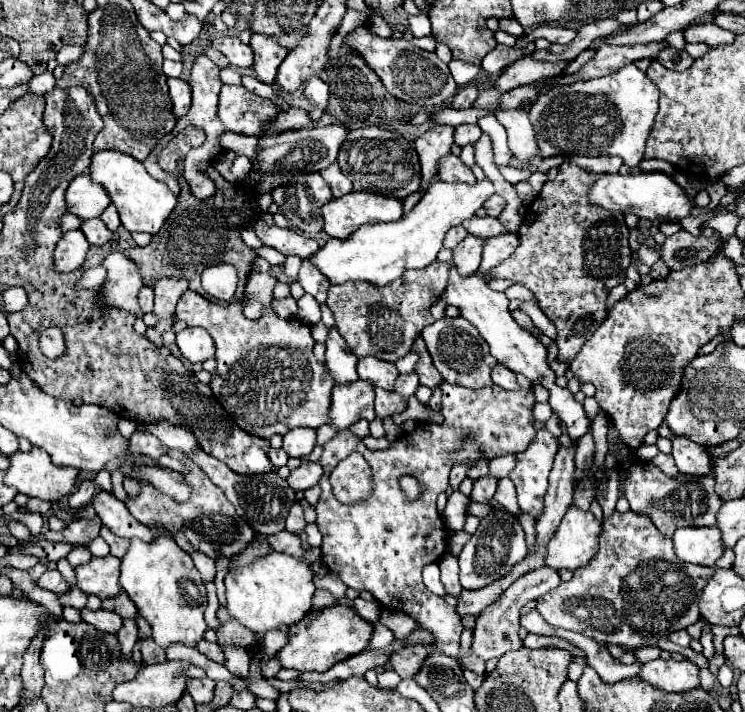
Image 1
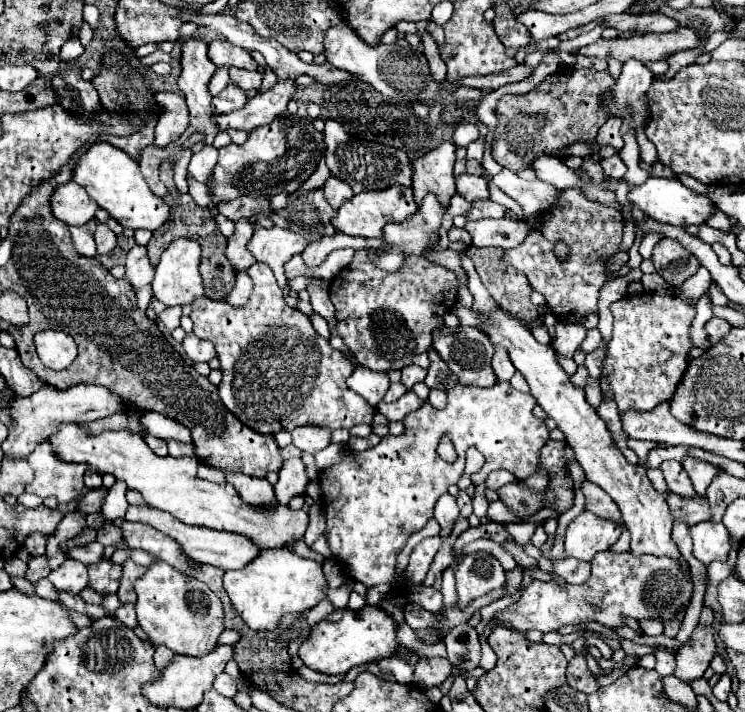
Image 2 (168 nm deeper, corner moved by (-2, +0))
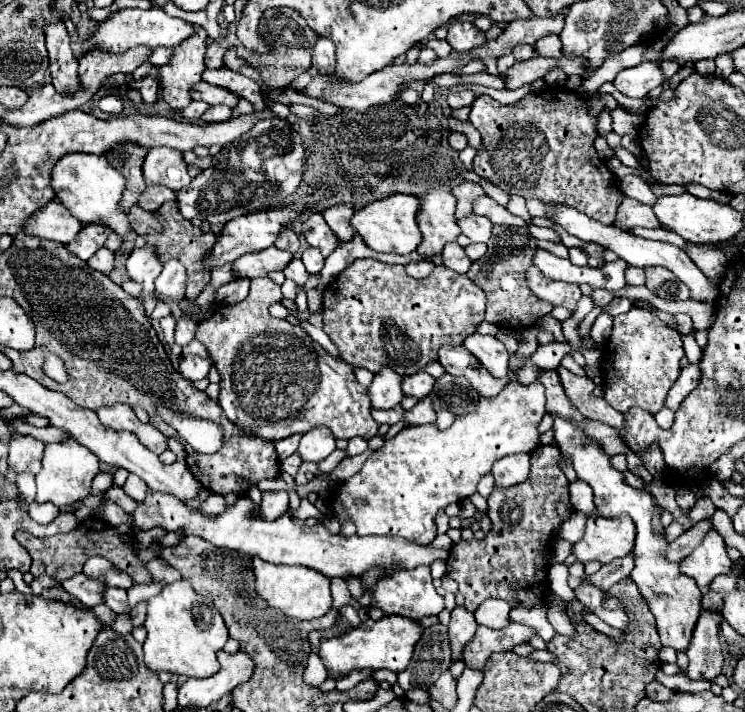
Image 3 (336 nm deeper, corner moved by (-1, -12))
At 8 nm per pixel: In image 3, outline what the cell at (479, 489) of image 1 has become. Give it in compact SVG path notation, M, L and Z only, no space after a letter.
M514 454L498 460L492 466L494 486L496 488L510 488L514 484L520 484L528 478L530 472L530 456L528 454Z

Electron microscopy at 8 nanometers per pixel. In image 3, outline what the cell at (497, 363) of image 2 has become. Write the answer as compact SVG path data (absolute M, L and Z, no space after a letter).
M470 334L464 346L482 362L482 366L496 378L508 378L508 352L496 336Z

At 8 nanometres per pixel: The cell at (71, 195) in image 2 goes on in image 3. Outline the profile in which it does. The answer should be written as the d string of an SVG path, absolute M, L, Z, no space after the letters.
M52 200L50 204L38 208L24 224L26 234L62 244L74 240L74 236L80 230L82 230L82 222L74 220L74 216L70 216L70 212L66 212L66 206L58 204L58 200Z

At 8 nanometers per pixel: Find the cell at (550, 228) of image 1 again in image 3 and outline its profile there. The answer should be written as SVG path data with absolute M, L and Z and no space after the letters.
M534 266L526 270L526 282L528 282L528 288L534 292L534 296L538 296L538 300L550 302L552 306L564 306L568 310L576 310L576 304L582 298L582 292L576 284L548 280Z

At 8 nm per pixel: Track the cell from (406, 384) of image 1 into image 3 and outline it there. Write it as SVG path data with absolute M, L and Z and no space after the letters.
M418 372L414 376L408 376L402 380L402 392L404 396L416 396L416 398L424 398L430 394L434 384L434 378L428 376L426 372Z

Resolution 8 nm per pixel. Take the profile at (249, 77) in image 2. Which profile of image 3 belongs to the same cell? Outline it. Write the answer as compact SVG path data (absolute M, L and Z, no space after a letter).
M200 82L192 88L192 98L194 100L204 100L208 104L226 104L230 108L234 108L238 104L238 96L234 96L234 92L226 90L226 88L218 88L206 82Z

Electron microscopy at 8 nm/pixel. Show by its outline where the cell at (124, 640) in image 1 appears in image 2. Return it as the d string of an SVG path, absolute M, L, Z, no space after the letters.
M123 604L117 614L115 614L119 620L123 620L123 624L127 624L129 628L135 628L137 626L137 618L135 618L135 606L133 604Z

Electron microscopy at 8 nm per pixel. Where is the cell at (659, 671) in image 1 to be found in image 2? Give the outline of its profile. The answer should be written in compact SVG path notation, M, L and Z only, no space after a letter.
M695 626L691 638L677 652L677 672L679 680L691 682L701 678L709 668L709 662L717 654L715 648L715 628L713 626Z

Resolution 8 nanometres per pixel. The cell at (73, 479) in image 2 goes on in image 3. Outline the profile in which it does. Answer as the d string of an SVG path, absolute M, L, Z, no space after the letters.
M74 440L64 444L46 444L42 456L42 470L36 476L36 486L38 486L36 502L38 504L50 502L56 508L66 510L90 494L90 484L98 472L100 472L100 462L86 446Z

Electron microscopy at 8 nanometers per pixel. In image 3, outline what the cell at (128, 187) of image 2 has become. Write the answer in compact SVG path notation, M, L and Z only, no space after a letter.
M70 154L58 160L52 170L52 188L58 200L84 224L106 224L112 232L122 238L134 238L134 228L130 226L128 212L120 206L122 192L126 190L126 178L110 166L104 156Z

